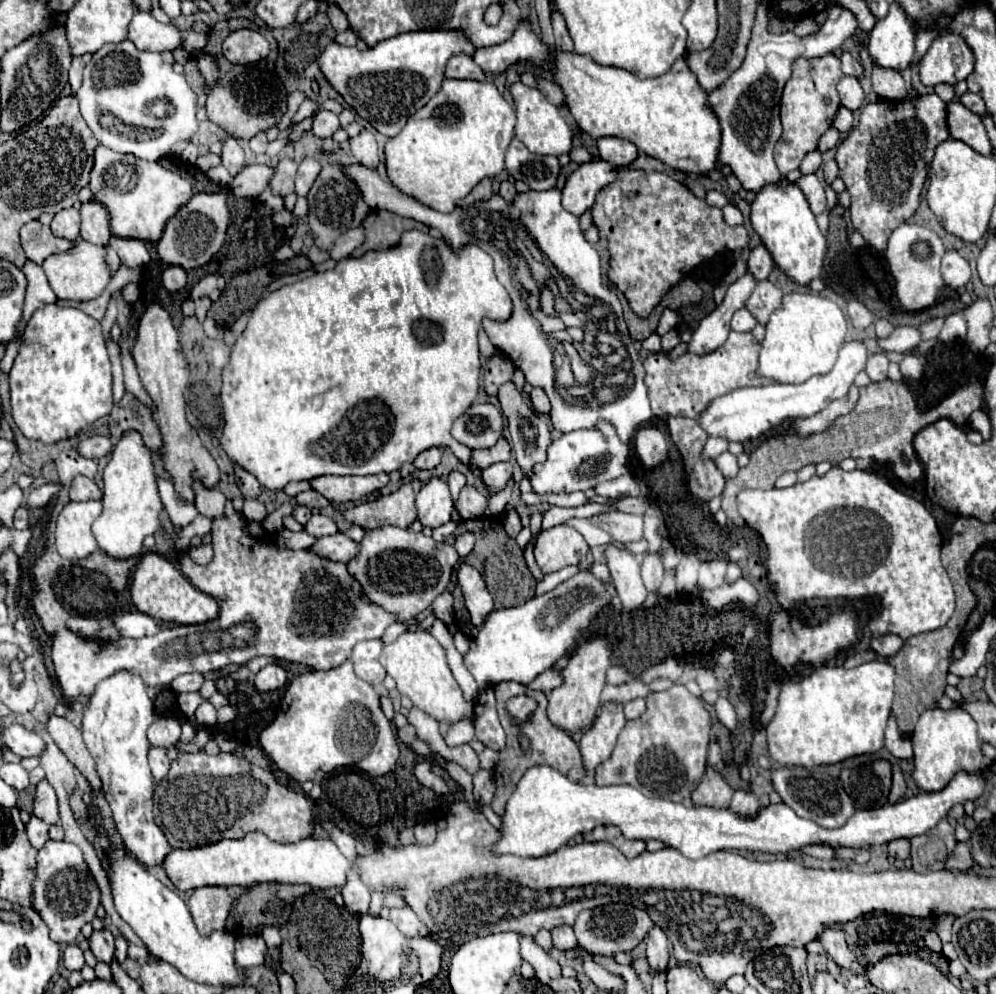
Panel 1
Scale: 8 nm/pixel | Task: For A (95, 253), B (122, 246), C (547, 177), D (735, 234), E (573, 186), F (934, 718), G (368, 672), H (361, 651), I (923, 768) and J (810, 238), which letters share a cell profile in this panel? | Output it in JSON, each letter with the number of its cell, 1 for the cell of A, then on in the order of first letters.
{"A":1,"B":2,"C":3,"D":4,"E":5,"F":6,"G":7,"H":7,"I":6,"J":8}

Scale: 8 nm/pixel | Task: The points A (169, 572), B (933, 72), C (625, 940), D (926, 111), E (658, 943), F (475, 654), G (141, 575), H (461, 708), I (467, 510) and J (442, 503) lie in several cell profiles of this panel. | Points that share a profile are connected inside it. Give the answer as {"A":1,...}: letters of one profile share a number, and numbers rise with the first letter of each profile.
{"A":1,"B":2,"C":3,"D":4,"E":5,"F":6,"G":1,"H":7,"I":8,"J":9}

